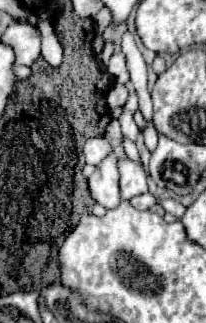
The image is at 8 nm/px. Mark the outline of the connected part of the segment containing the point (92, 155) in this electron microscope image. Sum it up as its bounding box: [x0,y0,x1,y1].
[83,136,111,166]

